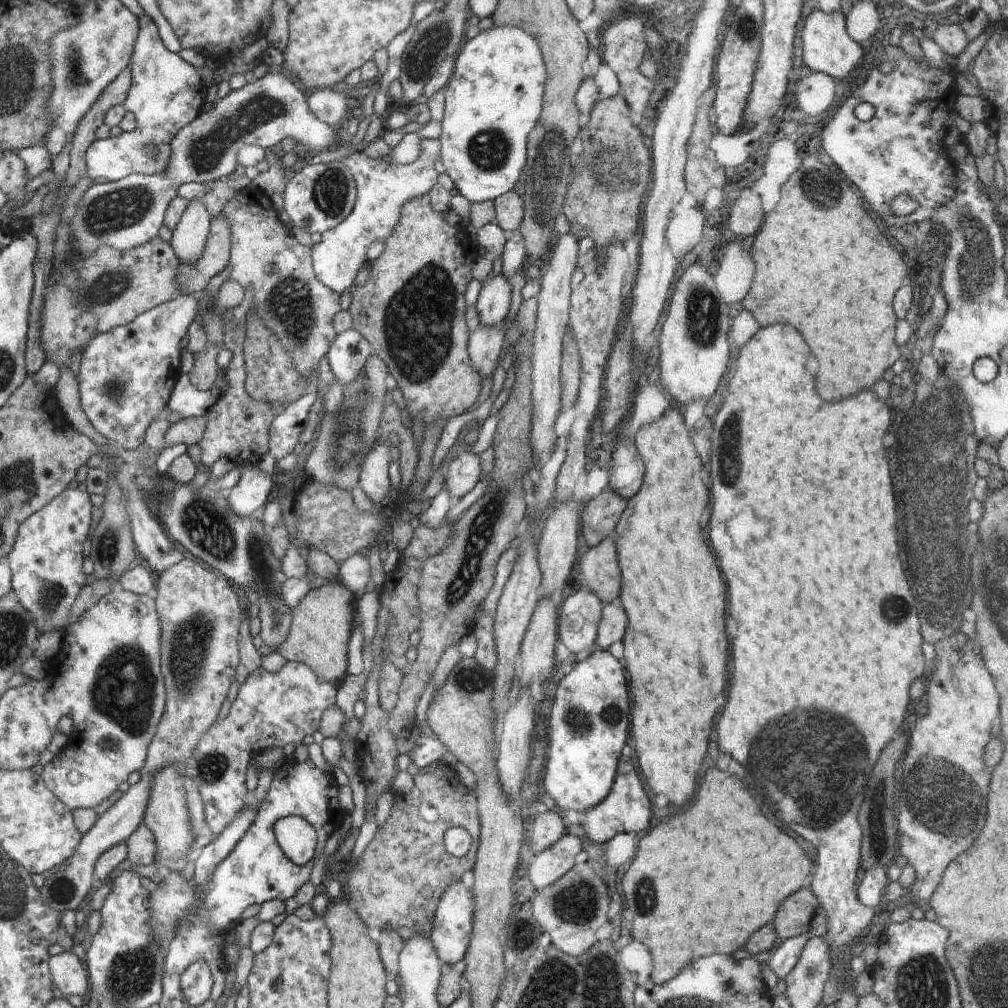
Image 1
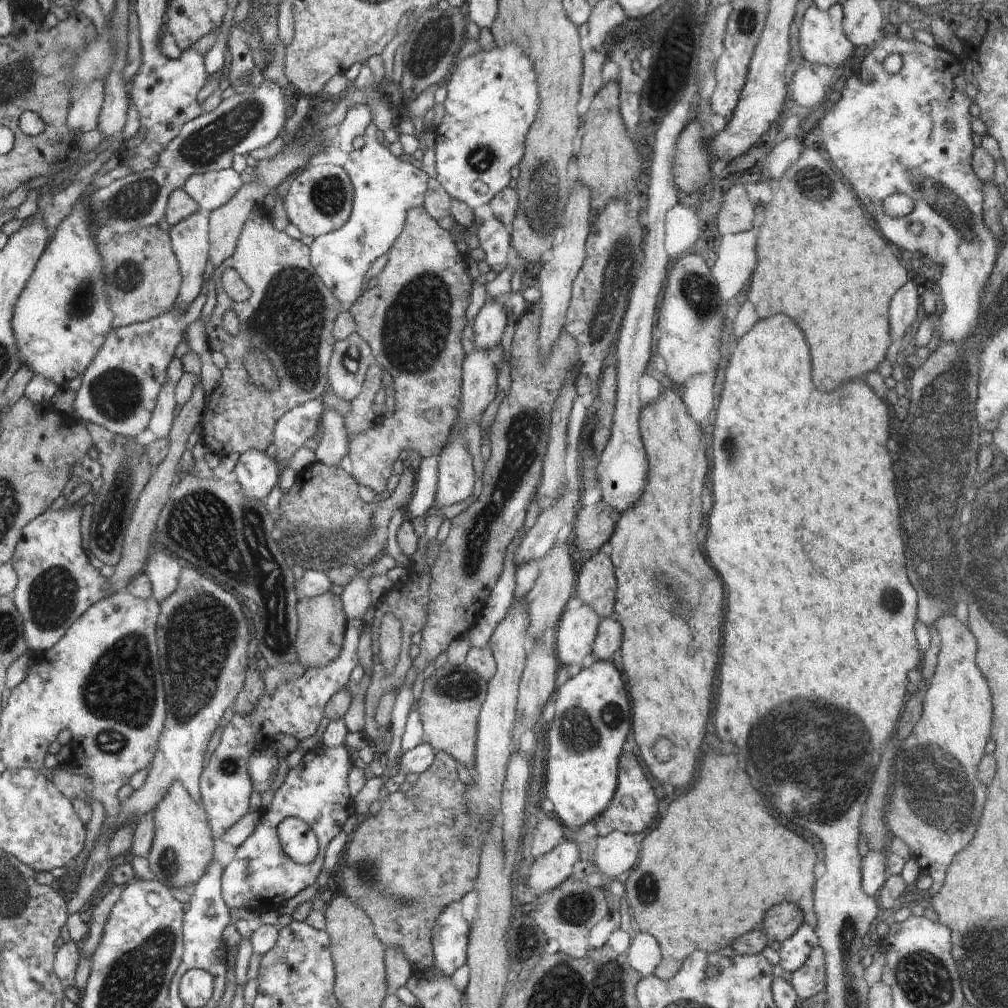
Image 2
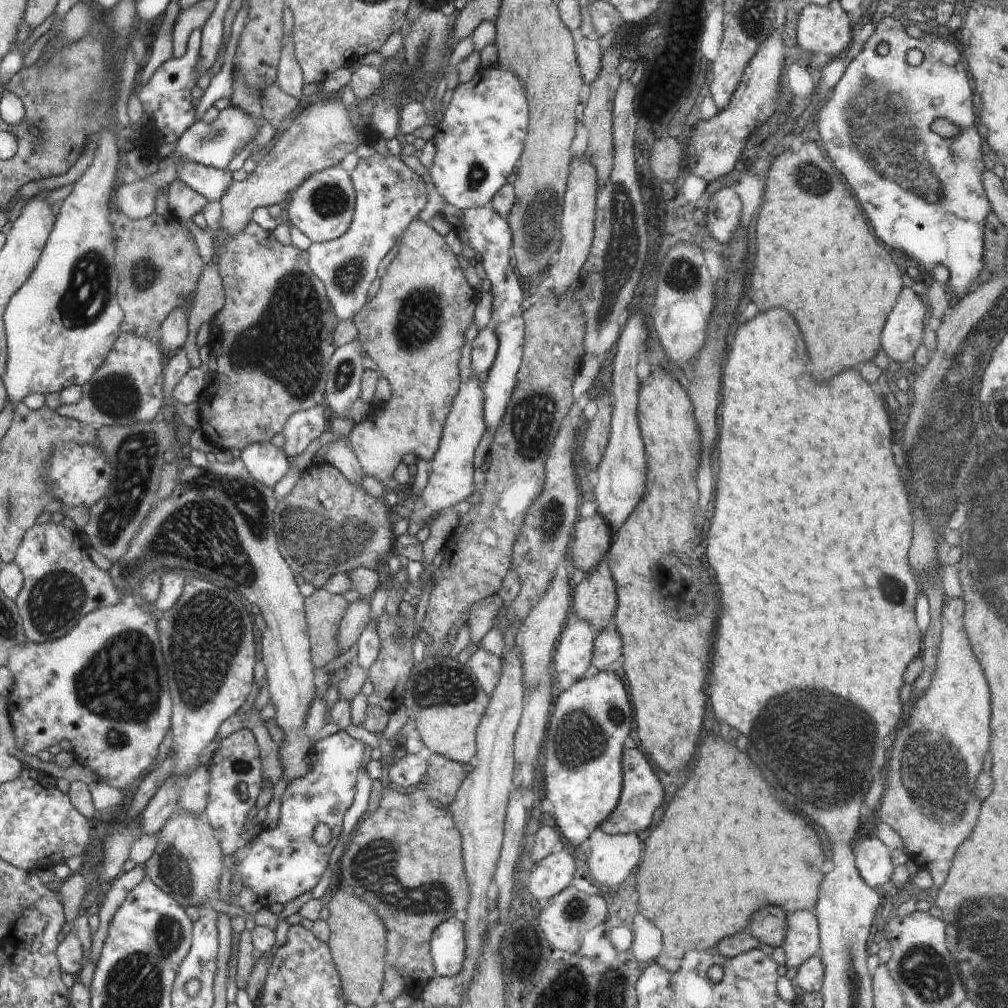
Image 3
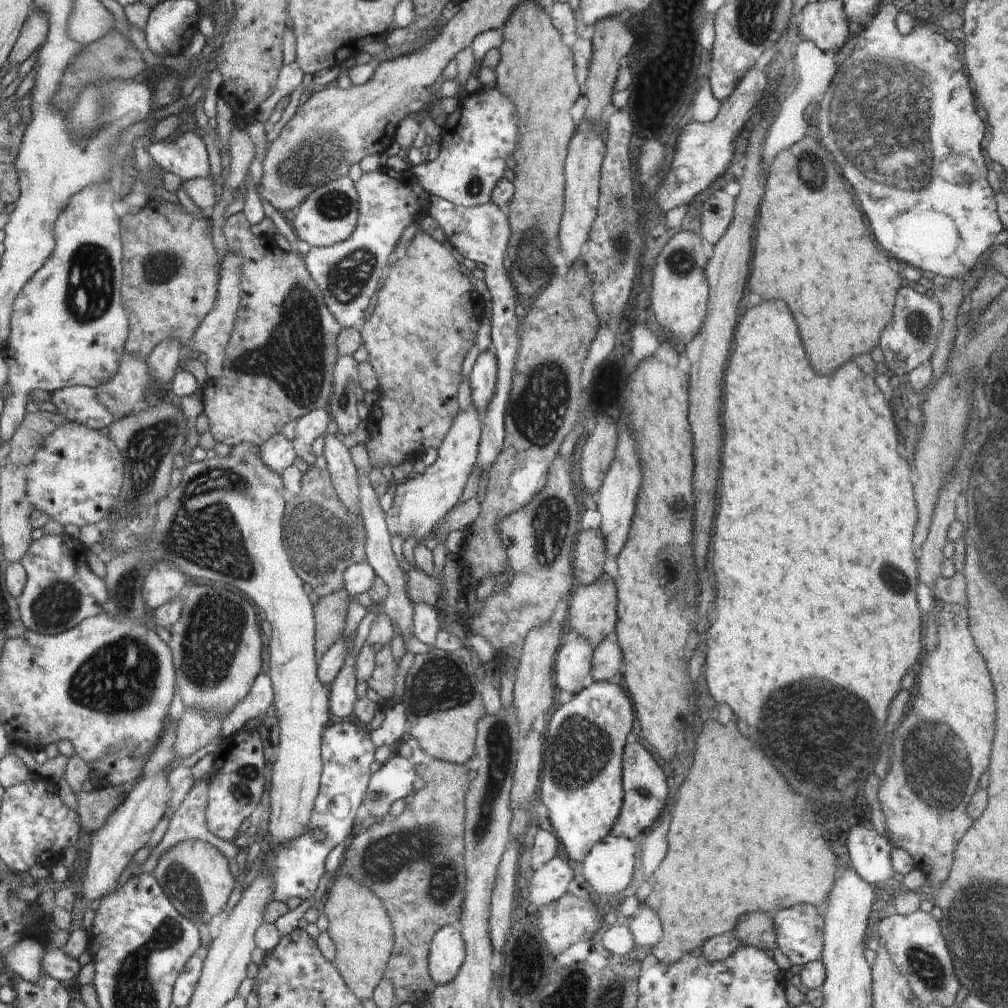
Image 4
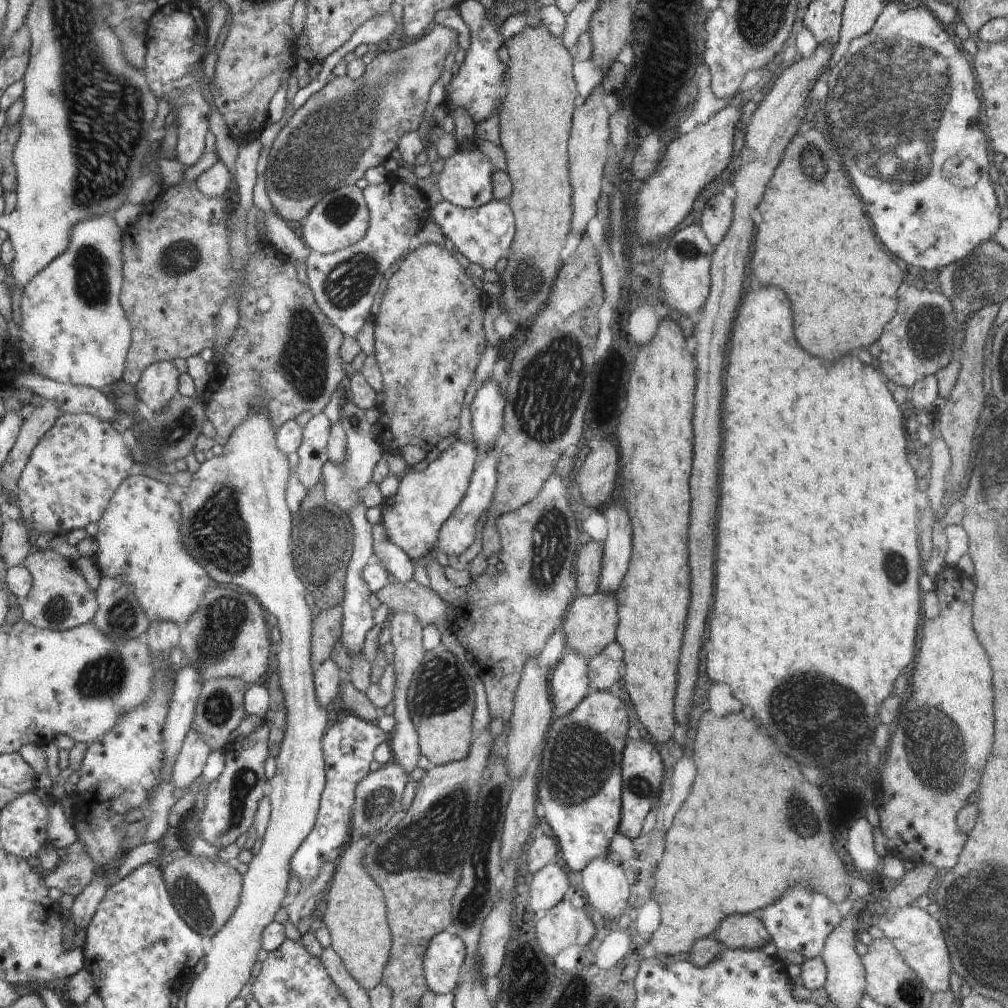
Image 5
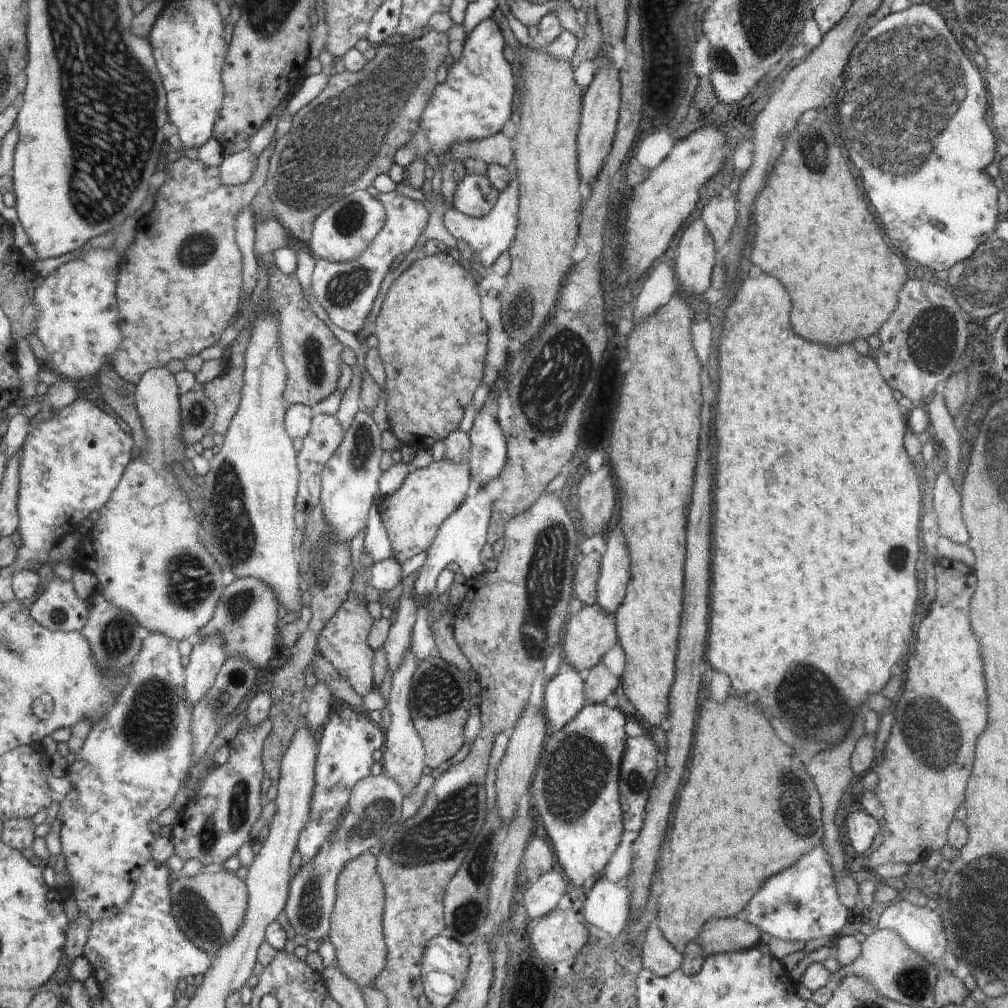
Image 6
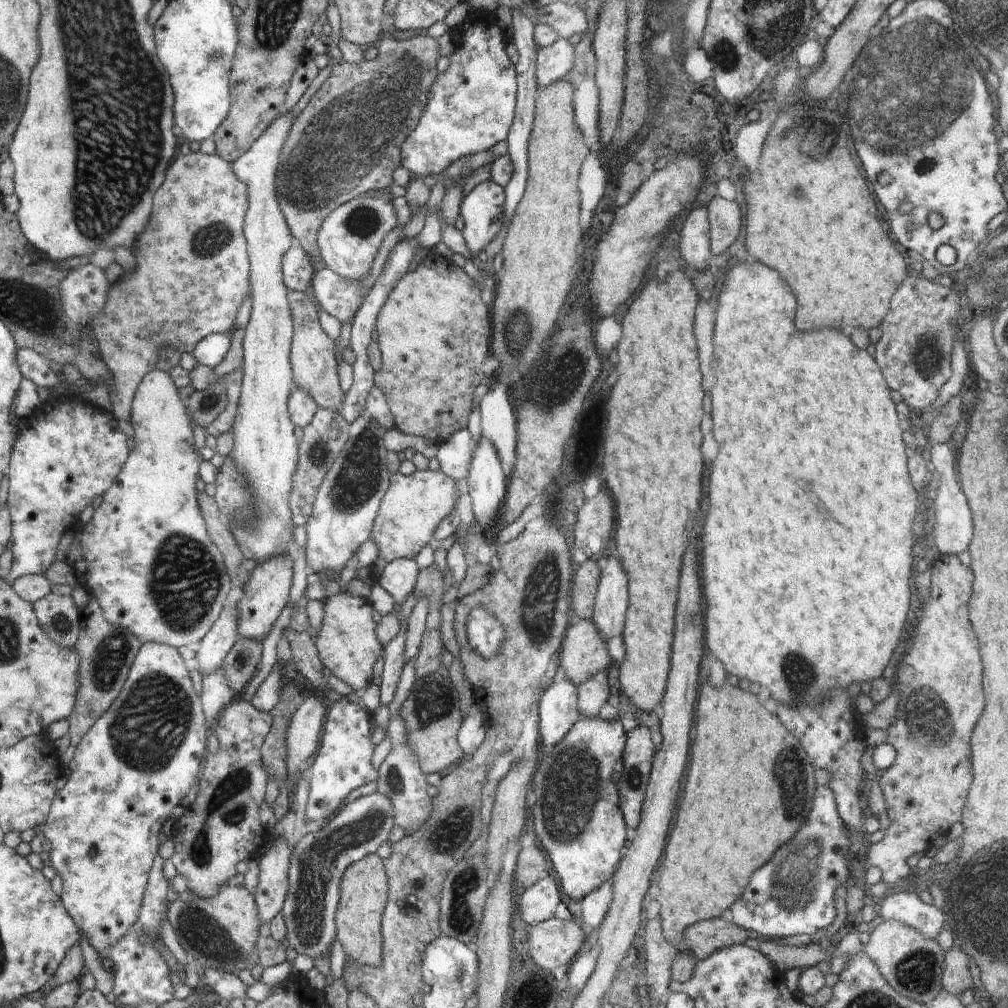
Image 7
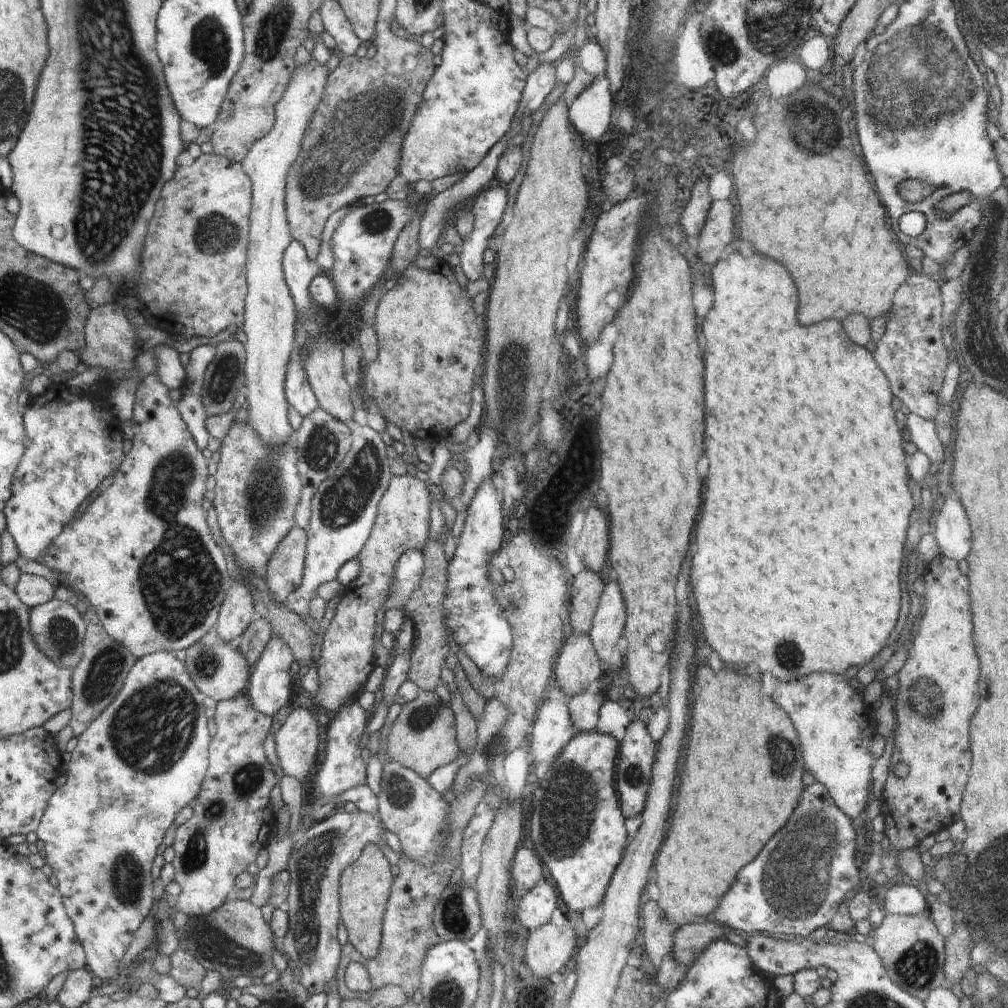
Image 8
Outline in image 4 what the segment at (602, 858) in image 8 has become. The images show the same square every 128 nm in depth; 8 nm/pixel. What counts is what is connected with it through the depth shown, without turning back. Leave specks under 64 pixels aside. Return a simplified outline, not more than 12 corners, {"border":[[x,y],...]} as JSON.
{"border":[[594,681],[547,717],[537,800],[576,862],[622,808],[634,726]]}

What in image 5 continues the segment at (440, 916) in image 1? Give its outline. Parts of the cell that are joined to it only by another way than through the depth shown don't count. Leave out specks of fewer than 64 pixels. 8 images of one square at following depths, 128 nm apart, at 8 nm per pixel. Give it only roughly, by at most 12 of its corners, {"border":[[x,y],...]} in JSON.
{"border":[[452,930],[434,935],[424,955],[428,990],[454,992],[466,960]]}

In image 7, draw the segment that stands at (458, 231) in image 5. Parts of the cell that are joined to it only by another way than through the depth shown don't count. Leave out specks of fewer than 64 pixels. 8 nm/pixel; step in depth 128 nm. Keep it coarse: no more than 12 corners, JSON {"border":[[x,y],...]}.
{"border":[[512,10],[519,62],[517,101],[506,139],[514,166],[504,187],[512,220],[528,178],[528,141],[536,110],[535,25]]}

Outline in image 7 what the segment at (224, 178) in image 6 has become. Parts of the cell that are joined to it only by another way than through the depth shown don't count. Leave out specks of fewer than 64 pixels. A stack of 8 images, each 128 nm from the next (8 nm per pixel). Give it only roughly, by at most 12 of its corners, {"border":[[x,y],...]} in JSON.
{"border":[[294,110],[232,163],[252,310],[229,456],[254,490],[246,558],[288,554],[299,440],[287,400],[296,243],[276,170]]}

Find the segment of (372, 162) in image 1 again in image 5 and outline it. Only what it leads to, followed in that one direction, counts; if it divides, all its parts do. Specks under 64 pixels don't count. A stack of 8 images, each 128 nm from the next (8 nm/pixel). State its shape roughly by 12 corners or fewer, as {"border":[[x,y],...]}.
{"border":[[394,177],[368,185],[366,236],[306,260],[314,302],[344,336],[372,316],[384,272],[430,217]]}

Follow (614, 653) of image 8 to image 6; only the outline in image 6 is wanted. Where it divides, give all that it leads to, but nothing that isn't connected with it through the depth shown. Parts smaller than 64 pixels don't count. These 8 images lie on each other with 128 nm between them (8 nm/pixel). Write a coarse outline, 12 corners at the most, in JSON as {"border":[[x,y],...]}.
{"border":[[620,526],[606,538],[596,604],[616,614],[630,580],[630,554]]}

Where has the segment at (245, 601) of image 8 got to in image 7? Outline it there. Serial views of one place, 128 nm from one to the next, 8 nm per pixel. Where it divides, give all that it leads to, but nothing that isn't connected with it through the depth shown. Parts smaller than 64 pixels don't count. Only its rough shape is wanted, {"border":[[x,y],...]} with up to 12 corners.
{"border":[[236,602],[199,642],[201,676],[223,668],[238,637]]}

